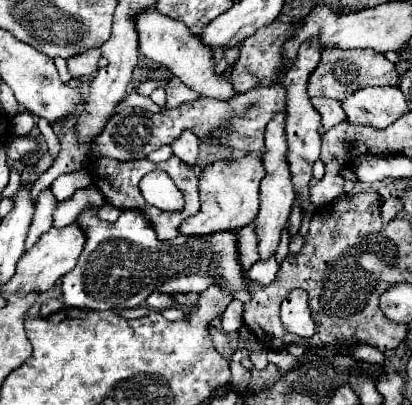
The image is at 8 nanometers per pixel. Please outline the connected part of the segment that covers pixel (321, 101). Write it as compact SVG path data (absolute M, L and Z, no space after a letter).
M314 97L311 98L311 104L315 106L315 110L321 116L320 134L324 134L325 130L333 128L337 122L345 120L345 112L341 110L341 102L337 102L337 100L329 100L329 98L325 97Z

